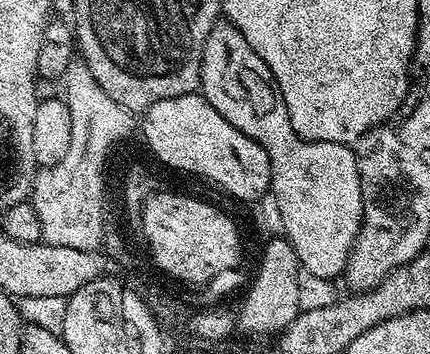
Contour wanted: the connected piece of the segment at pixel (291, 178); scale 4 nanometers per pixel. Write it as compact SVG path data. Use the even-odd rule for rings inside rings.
M225 21L214 31L210 30L205 37L205 48L201 51L201 86L200 94L239 133L251 137L267 153L271 161L273 181L271 195L274 195L275 206L282 217L280 230L284 238L295 249L302 268L310 276L328 281L344 276L345 267L349 264L349 253L357 242L357 234L362 231L365 222L365 202L363 189L359 181L359 165L356 150L348 143L311 143L308 139L300 139L289 120L287 101L283 101L283 93L263 57L247 45L247 37L239 33L239 29Z

